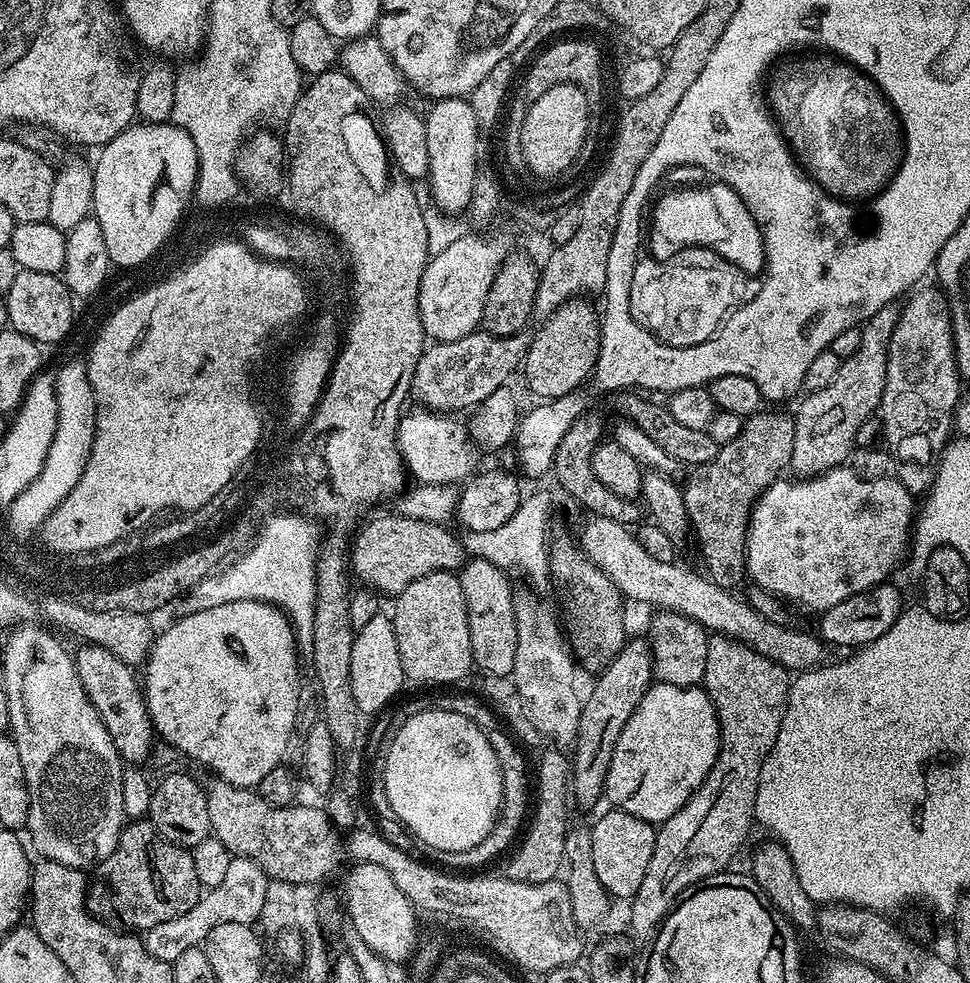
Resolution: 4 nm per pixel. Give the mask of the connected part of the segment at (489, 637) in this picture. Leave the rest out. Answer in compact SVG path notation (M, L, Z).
M477 558L477 560L469 559L464 567L459 569L458 575L462 582L462 594L466 596L466 614L470 626L470 646L472 647L472 659L475 667L481 673L489 676L511 677L514 670L514 650L518 642L518 634L516 633L512 602L514 587L512 588L511 582L508 581L509 573L494 562Z

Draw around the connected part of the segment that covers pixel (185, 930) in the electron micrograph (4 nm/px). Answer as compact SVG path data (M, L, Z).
M233 855L230 866L227 867L222 882L218 882L218 886L207 889L198 903L190 906L190 910L178 914L178 918L158 922L158 926L143 933L144 949L154 958L171 965L185 950L201 947L210 930L214 930L214 926L222 926L222 922L255 925L266 899L268 882L269 877L258 862L248 857Z

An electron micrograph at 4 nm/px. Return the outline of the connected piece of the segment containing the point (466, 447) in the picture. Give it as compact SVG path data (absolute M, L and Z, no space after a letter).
M423 406L415 410L417 412L408 412L404 417L399 417L396 425L396 441L407 475L411 479L413 476L417 485L457 482L456 480L464 482L475 476L481 467L482 452L470 439L465 421L455 420L455 415L433 412Z

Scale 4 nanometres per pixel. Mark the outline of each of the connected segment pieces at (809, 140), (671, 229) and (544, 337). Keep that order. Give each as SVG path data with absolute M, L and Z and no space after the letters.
M824 54L817 56L820 56L817 60L788 58L779 66L773 67L766 80L766 99L788 147L801 165L807 168L808 164L807 171L812 179L829 197L839 198L844 202L871 201L896 175L900 166L906 147L900 118L888 97L863 72L843 59L829 58Z
M712 182L710 186L680 190L662 197L650 222L648 252L658 261L666 261L689 247L714 250L734 266L759 275L764 269L764 238L745 202L727 184Z
M588 298L568 300L558 306L549 316L543 317L540 329L531 333L528 342L528 352L524 356L522 365L522 377L528 388L536 398L541 401L551 401L570 394L576 388L581 387L591 377L593 368L601 359L600 354L600 316L593 301Z

